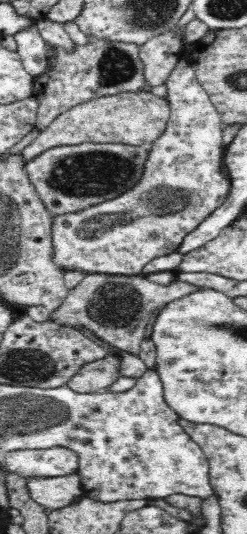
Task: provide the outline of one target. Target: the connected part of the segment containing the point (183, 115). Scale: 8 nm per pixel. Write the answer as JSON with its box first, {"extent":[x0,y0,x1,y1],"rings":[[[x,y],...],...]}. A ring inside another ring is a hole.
{"extent":[52,61,231,276],"rings":[[[180,61],[174,67],[165,84],[167,87],[165,99],[169,103],[171,114],[166,131],[149,146],[141,178],[114,199],[103,201],[82,211],[56,215],[52,219],[52,248],[54,248],[52,260],[64,271],[140,276],[146,263],[155,257],[176,252],[182,240],[228,197],[231,181],[224,177],[226,171],[222,169],[222,157],[226,147],[222,142],[220,125],[223,121],[218,110],[196,79],[194,70],[184,61]]]}

